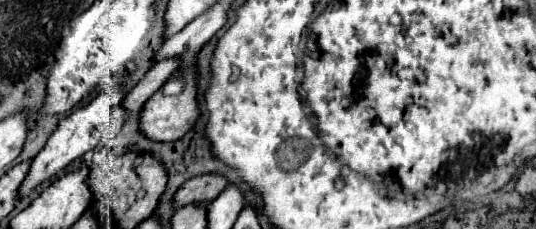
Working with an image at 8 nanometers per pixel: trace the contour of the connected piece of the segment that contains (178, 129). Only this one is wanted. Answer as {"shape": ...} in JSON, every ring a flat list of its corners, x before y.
{"shape":[[194,68,184,72,184,80,186,80,186,86,180,94,166,96,162,90,158,90,144,104,144,108,140,112,140,134,144,138,148,138,152,142,176,142,194,126,196,118,200,116,198,104,196,104,196,74,194,74]]}

